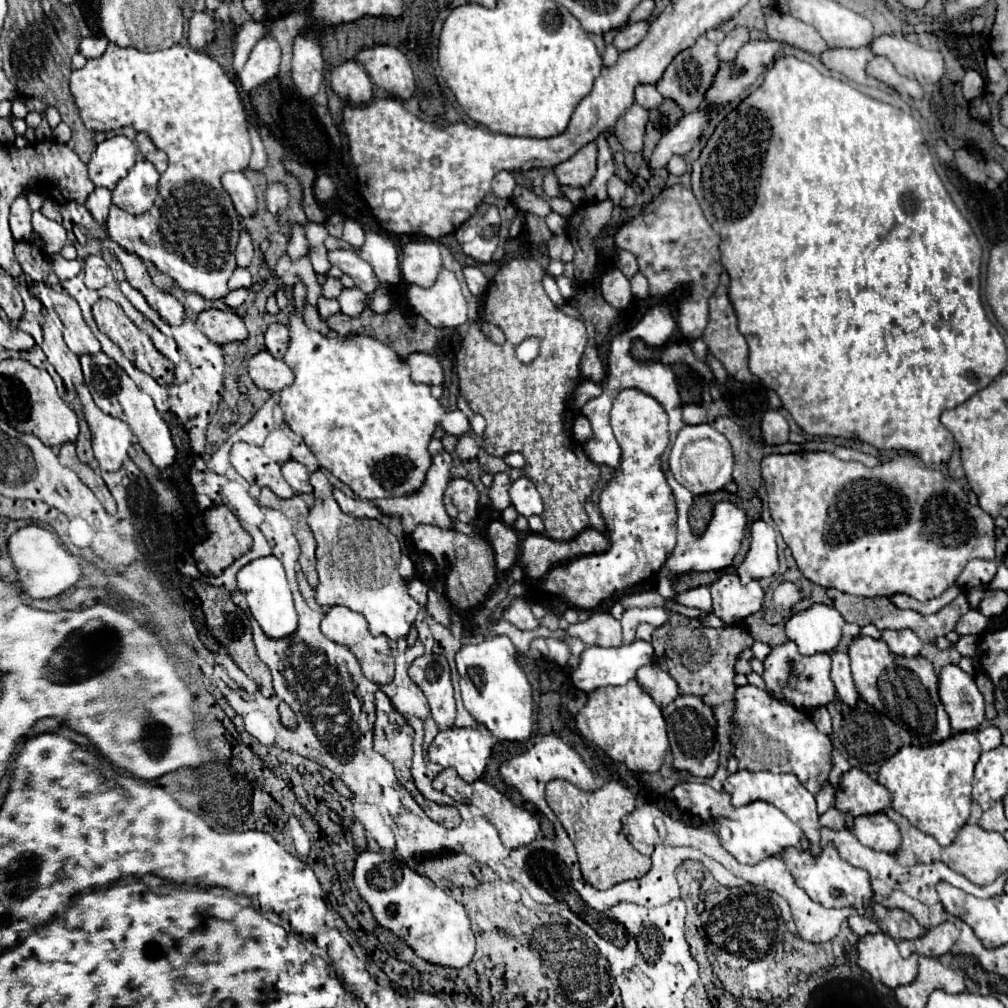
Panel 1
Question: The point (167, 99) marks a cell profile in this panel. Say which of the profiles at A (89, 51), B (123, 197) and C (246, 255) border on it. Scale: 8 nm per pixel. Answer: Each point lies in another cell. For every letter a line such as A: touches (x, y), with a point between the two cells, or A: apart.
A: touches (100, 54)
B: touches (144, 212)
C: touches (235, 249)

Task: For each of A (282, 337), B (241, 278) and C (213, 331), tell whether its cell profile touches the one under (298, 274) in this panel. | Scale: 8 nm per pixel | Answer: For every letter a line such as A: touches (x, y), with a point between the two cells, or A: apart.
A: apart
B: apart
C: apart

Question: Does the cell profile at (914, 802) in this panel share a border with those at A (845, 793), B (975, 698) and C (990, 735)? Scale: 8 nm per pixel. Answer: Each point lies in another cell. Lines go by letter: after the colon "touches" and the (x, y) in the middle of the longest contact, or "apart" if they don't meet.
A: touches (888, 791)
B: touches (963, 731)
C: touches (977, 741)

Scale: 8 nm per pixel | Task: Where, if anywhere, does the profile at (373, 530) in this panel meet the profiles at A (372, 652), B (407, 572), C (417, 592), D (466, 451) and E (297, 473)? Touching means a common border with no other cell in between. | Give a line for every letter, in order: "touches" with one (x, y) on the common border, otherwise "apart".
A: touches (364, 617)
B: touches (398, 569)
C: touches (411, 596)
D: apart
E: touches (310, 482)

